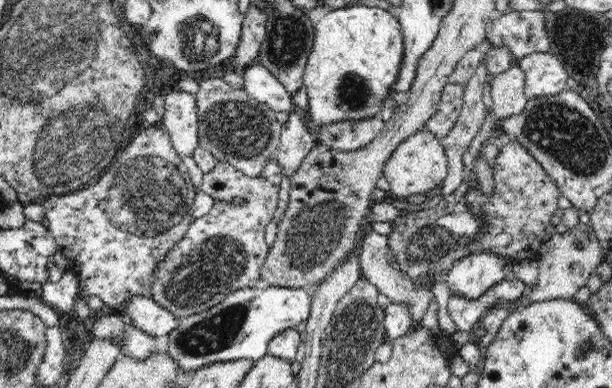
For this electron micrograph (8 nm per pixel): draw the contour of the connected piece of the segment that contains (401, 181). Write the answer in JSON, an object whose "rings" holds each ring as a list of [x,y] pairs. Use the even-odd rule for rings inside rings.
{"rings":[[[428,130],[413,134],[409,139],[398,145],[395,153],[384,165],[384,174],[390,185],[390,198],[400,203],[410,195],[429,193],[434,187],[443,183],[448,172],[448,157],[444,146]]]}

